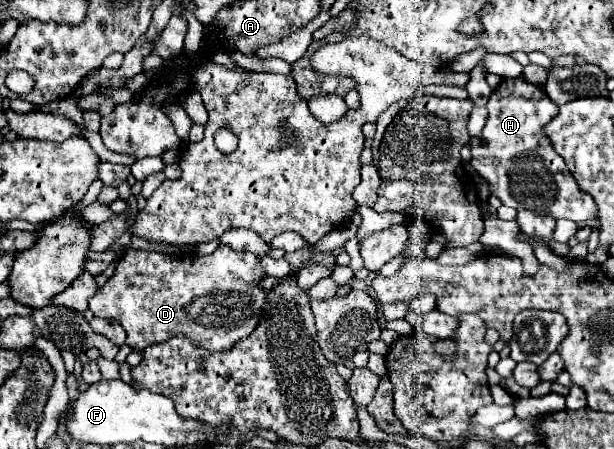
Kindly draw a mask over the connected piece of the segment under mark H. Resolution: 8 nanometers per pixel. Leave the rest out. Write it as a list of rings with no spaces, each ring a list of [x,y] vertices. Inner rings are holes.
[[[504,79],[494,91],[488,101],[488,123],[482,129],[478,137],[470,139],[472,147],[472,167],[476,173],[490,183],[490,191],[508,207],[514,209],[530,209],[536,213],[552,215],[554,219],[570,219],[574,223],[582,223],[588,219],[598,217],[598,205],[596,201],[578,187],[576,179],[570,175],[570,171],[564,165],[564,159],[556,155],[550,139],[544,133],[544,125],[556,117],[556,103],[544,93],[542,87],[526,83],[524,79]]]

